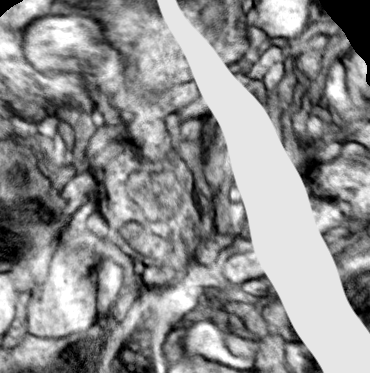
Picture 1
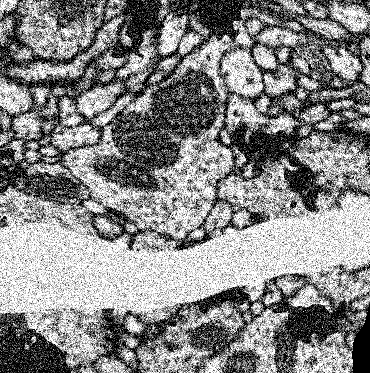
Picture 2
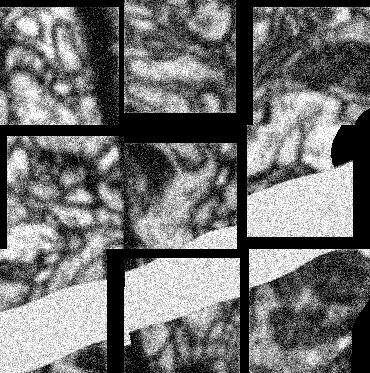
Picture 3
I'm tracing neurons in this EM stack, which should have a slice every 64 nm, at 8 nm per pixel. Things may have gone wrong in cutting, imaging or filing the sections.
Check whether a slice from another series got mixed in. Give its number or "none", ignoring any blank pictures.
2

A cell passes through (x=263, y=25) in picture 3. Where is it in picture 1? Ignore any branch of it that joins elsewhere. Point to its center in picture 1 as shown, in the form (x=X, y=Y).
(x=173, y=349)

